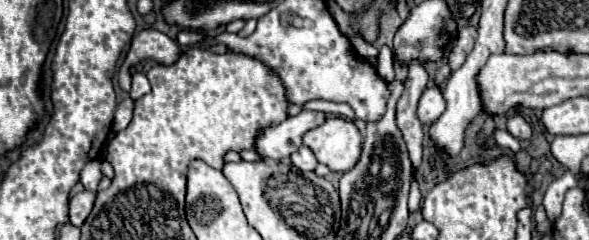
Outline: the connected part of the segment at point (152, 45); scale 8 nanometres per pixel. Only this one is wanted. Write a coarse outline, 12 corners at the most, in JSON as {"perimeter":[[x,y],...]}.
{"perimeter":[[156,29],[134,35],[118,83],[130,91],[130,67],[144,59],[172,65],[180,47]]}

